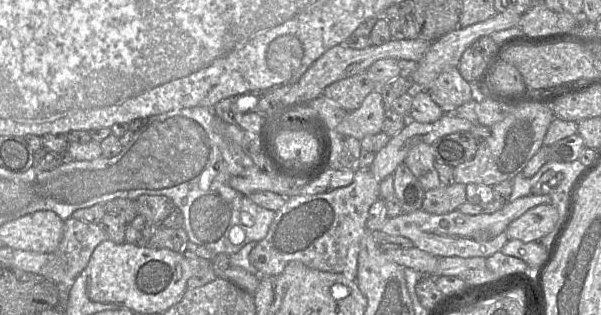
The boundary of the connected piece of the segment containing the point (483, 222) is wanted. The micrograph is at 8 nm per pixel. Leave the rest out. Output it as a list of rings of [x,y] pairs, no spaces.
[[[529,195],[508,202],[504,207],[492,214],[467,215],[459,210],[451,213],[435,215],[422,209],[388,218],[382,229],[388,235],[409,238],[414,246],[436,257],[483,257],[488,258],[501,251],[508,242],[506,230],[510,223],[518,219],[529,209],[541,204],[551,204],[550,195]]]

